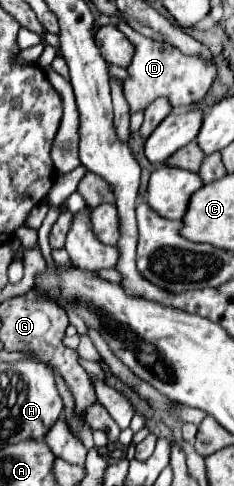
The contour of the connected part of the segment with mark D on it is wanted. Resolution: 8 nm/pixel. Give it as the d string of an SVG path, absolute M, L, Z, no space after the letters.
M118 22L118 24L122 24L122 32L126 34L126 38L134 46L132 64L126 68L128 78L122 82L122 90L124 90L124 96L128 100L130 114L146 110L160 96L168 98L172 108L178 108L178 106L192 106L208 94L210 86L216 80L214 58L206 60L198 54L194 54L194 56L182 54L178 48L174 48L166 42L158 42L158 40L152 40L152 38L146 38L146 36L138 34L126 22Z

